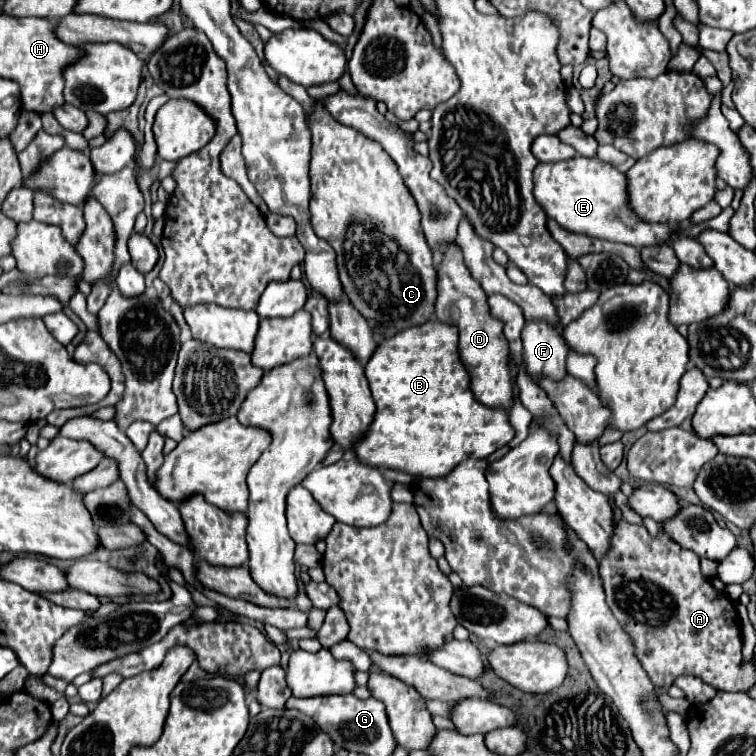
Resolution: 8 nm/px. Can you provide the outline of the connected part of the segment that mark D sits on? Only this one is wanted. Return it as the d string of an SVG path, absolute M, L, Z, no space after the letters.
M451 247L443 257L443 267L439 267L439 281L437 281L437 303L435 315L439 321L455 325L459 329L459 353L465 367L471 373L471 389L475 399L489 407L511 407L511 377L507 369L509 357L509 341L503 339L503 323L493 319L487 305L487 295L479 287L463 263L461 251Z

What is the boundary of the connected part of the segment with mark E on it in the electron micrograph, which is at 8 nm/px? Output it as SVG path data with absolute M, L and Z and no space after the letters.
M577 155L577 159L563 163L539 163L533 181L535 199L543 205L547 217L555 219L571 233L583 233L605 241L619 241L637 249L671 245L677 233L677 227L667 223L647 223L637 217L627 199L627 175L609 163L599 161L597 157L587 159Z

